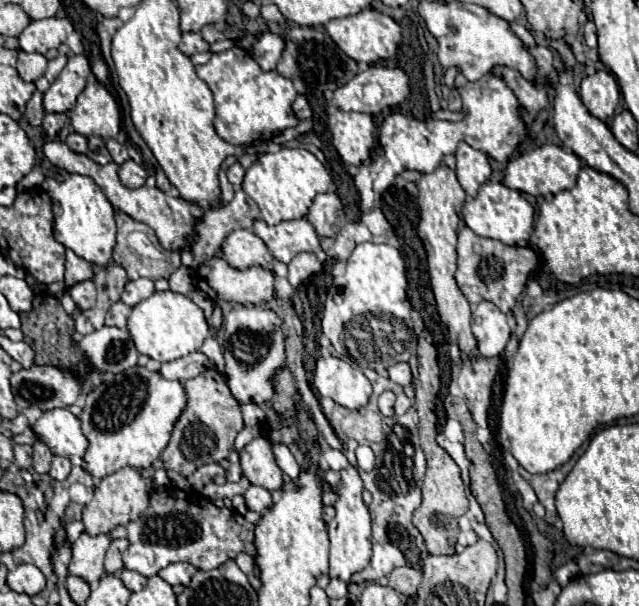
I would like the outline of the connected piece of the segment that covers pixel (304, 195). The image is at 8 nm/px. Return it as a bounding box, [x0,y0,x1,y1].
[243,148,331,226]

